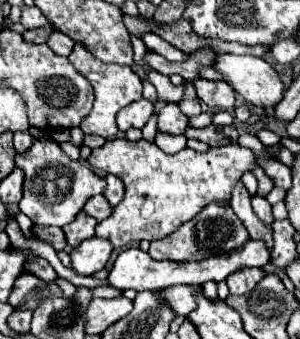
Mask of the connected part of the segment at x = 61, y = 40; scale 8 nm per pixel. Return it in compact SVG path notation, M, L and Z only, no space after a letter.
M53 31L49 35L49 39L47 39L47 45L53 49L53 53L67 57L73 51L75 41L71 41L71 37L65 35L65 33L61 33L61 31Z

